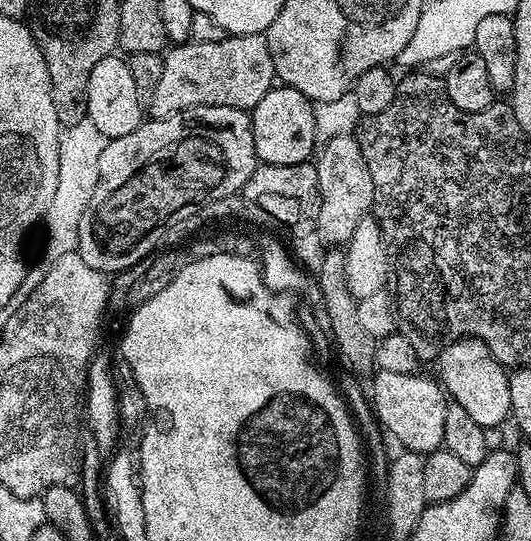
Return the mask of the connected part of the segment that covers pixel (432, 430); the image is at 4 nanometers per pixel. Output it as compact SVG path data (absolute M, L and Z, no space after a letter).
M374 372L372 374L371 404L373 412L377 414L377 420L381 423L382 430L390 438L393 436L401 444L402 450L428 455L445 444L443 422L450 402L447 400L444 388L434 378L433 382L431 378L421 376L420 372Z

